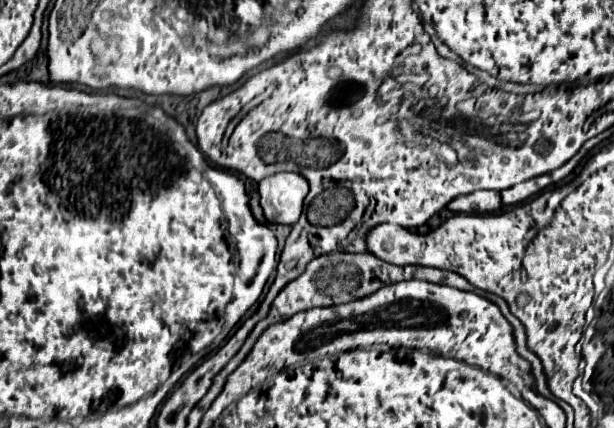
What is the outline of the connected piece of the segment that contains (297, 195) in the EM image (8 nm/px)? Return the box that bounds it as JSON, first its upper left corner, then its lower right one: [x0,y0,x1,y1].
[258,173,308,225]

